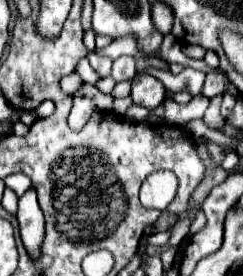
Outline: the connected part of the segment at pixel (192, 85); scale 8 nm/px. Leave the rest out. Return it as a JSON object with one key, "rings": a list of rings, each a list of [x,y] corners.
{"rings":[[[184,67],[178,75],[158,69],[148,69],[146,73],[152,73],[152,76],[160,80],[167,90],[178,92],[187,89],[192,96],[201,93],[206,77],[204,72],[194,70],[191,67]]]}

